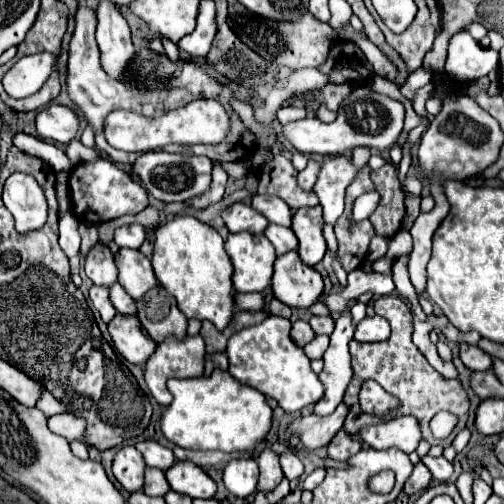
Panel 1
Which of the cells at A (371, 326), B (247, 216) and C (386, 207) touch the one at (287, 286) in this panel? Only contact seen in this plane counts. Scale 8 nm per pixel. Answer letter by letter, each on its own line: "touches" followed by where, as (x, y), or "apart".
A: apart
B: apart
C: apart

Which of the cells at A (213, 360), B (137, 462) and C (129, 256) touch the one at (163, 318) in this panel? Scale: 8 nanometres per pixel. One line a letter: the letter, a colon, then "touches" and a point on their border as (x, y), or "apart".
A: apart
B: apart
C: touches (147, 291)

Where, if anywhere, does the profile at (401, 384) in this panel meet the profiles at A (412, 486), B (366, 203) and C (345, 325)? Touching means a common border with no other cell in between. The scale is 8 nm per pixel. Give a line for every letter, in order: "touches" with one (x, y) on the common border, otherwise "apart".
A: apart
B: apart
C: touches (350, 367)

